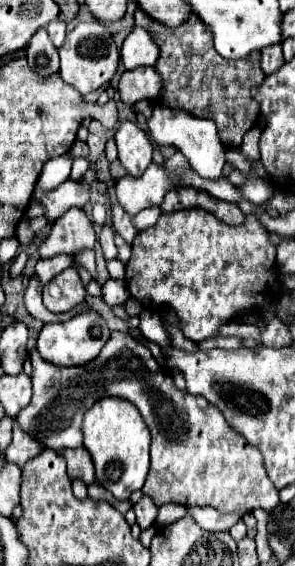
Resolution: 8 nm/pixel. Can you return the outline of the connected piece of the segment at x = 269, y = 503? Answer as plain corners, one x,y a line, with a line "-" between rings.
111,332
107,346
103,346
99,358
91,360
85,366
61,368
55,364
45,362
37,350
31,352
33,364
33,398
29,406
25,406
19,416
17,424
23,432
33,436
43,448
53,448
55,452
63,452
65,448
83,446
83,416
85,412
101,398
123,398
129,400
141,412
145,424
151,430
151,468
147,480
143,484
143,494
151,496
157,506
163,504
181,504
181,506
213,506
219,512
251,512
253,508
273,510
279,504
279,492
271,484
267,472
263,470
263,460
257,448
249,446
247,440
237,434
225,422
223,414
217,406
209,404
203,396
195,396
189,392
179,390
173,384
173,378
167,376
169,372
163,370
155,362
149,348
131,338
129,332

